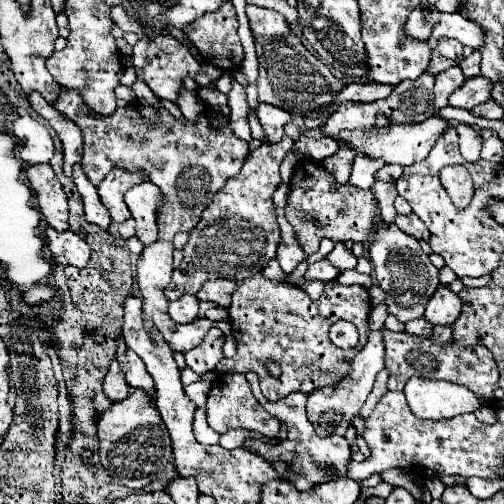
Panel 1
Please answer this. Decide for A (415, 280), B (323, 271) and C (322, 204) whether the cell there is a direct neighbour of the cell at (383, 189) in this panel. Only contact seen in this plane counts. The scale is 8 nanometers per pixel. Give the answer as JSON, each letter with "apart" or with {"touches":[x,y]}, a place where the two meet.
{"A":{"touches":[385,221]},"B":"apart","C":{"touches":[376,202]}}

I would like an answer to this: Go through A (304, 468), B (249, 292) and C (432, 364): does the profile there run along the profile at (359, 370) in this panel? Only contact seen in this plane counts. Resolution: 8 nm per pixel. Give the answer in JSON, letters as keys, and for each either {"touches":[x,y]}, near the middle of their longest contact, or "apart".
{"A":{"touches":[316,432]},"B":{"touches":[345,373]},"C":{"touches":[384,349]}}

